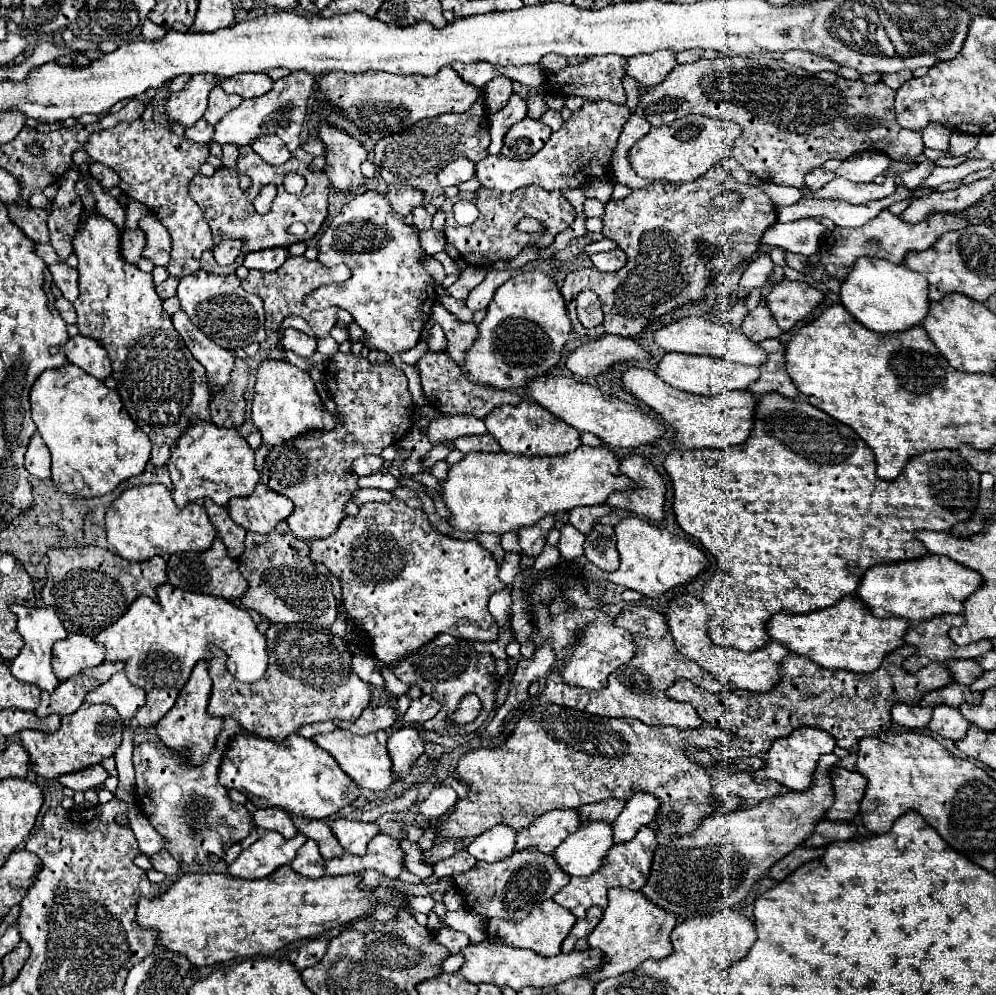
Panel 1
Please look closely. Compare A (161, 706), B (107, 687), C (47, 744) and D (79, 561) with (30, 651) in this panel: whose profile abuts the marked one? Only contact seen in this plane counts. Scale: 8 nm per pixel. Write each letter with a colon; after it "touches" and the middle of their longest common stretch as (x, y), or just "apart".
A: apart
B: apart
C: apart
D: touches (58, 615)

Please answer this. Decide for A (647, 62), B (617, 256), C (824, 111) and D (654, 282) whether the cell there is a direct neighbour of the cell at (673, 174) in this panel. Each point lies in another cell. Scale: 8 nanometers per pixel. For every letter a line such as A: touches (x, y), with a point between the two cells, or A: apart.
A: apart
B: apart
C: touches (710, 117)
D: touches (696, 178)

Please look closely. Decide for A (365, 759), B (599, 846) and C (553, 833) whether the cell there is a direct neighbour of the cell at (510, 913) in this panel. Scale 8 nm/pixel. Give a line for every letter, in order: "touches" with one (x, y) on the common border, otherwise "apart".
A: apart
B: touches (560, 866)
C: touches (537, 848)

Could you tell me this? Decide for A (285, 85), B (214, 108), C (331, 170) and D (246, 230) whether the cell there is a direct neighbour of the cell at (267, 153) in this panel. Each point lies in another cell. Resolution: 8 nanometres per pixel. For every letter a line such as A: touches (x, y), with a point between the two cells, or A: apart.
A: touches (276, 135)
B: apart
C: apart
D: touches (266, 161)

